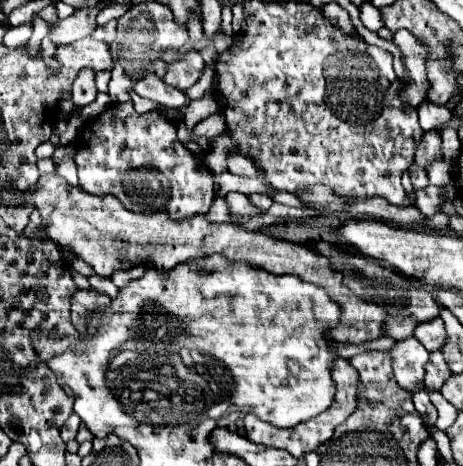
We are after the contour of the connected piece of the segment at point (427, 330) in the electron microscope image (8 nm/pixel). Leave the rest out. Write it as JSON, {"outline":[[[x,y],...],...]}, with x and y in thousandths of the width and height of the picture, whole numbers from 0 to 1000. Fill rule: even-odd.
{"outline":[[[940,680],[935,689],[918,689],[909,693],[896,715],[892,715],[905,734],[927,755],[952,749],[961,740],[961,697],[952,689],[952,680]]]}

